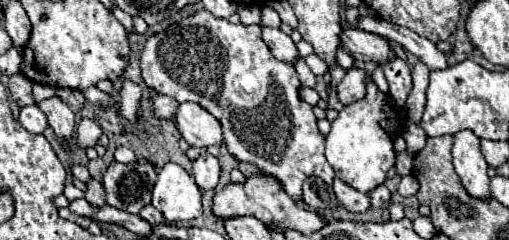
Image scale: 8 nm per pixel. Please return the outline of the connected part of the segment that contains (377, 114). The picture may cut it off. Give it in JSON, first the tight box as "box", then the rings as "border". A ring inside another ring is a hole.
{"box":[325,73,401,193],"border":[[[367,73],[365,85],[367,95],[361,101],[343,107],[339,111],[339,117],[331,123],[331,133],[327,135],[325,147],[325,157],[329,165],[335,169],[337,179],[355,187],[359,193],[369,193],[371,189],[381,185],[385,181],[387,171],[395,165],[393,137],[381,127],[379,121],[397,121],[401,117],[401,111],[389,103],[387,93],[377,89],[371,73]]]}

